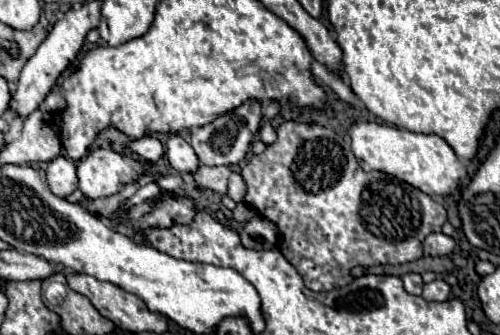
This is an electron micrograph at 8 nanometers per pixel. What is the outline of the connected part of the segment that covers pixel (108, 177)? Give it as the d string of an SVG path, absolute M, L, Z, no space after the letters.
M95 148L77 162L79 188L91 200L111 196L147 168L149 162L135 162L113 150Z

